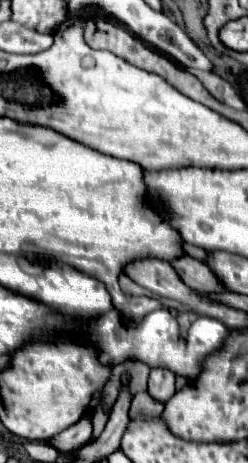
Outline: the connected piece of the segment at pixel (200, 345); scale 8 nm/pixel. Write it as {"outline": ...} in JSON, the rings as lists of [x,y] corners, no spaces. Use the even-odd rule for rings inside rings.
{"outline":[[[113,310],[107,316],[91,322],[85,328],[87,336],[91,338],[91,342],[97,342],[101,352],[103,352],[103,360],[107,364],[119,364],[125,358],[135,358],[139,362],[145,362],[149,366],[159,366],[159,368],[167,368],[177,376],[185,376],[189,382],[195,380],[195,376],[199,376],[201,366],[199,362],[211,354],[217,352],[223,346],[223,340],[227,338],[227,328],[213,318],[197,318],[189,330],[189,338],[183,340],[179,336],[179,324],[175,320],[175,316],[171,316],[167,310],[155,310],[151,314],[145,316],[145,320],[137,326],[131,326],[123,320],[123,316]],[[121,354],[125,354],[125,358],[121,358]]]}

